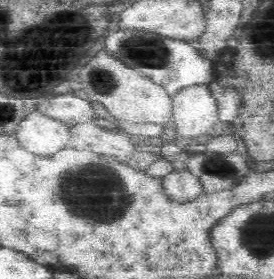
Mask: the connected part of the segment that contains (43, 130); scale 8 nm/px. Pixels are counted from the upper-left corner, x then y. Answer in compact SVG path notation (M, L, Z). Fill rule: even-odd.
M31 107L17 127L21 146L39 156L51 156L70 146L70 127Z

